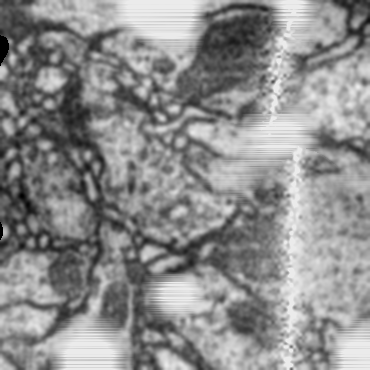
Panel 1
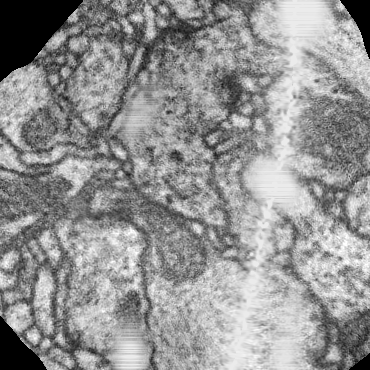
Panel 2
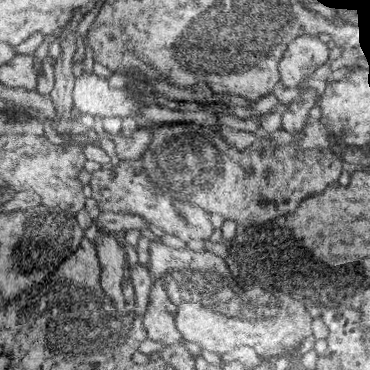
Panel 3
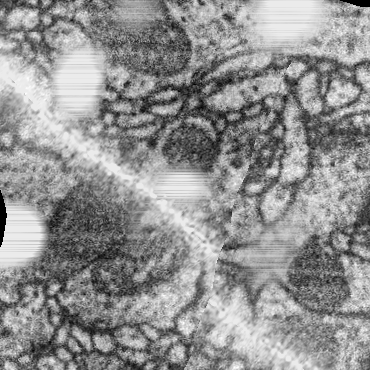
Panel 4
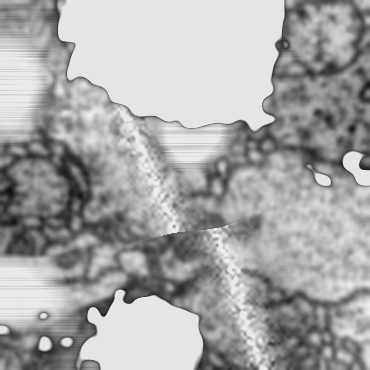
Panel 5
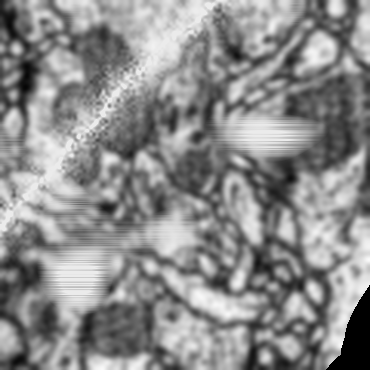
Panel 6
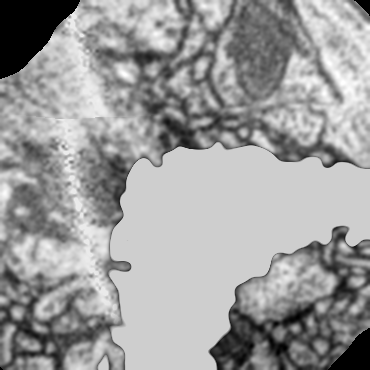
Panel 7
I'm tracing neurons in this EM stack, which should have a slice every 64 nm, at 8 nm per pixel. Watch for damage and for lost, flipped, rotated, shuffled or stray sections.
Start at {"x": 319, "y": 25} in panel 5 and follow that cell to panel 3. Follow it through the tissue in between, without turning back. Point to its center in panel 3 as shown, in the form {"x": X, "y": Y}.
{"x": 308, "y": 53}

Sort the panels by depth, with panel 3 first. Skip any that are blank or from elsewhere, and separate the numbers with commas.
3, 4, 6, 7, 1, 2, 5

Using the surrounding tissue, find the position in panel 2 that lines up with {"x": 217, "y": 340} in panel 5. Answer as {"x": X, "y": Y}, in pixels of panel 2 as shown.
{"x": 73, "y": 284}

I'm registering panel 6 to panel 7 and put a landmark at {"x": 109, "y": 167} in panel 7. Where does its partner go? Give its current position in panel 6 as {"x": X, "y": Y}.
{"x": 151, "y": 117}

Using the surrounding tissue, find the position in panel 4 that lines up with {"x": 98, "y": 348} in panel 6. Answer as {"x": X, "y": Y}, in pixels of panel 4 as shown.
{"x": 337, "y": 298}

